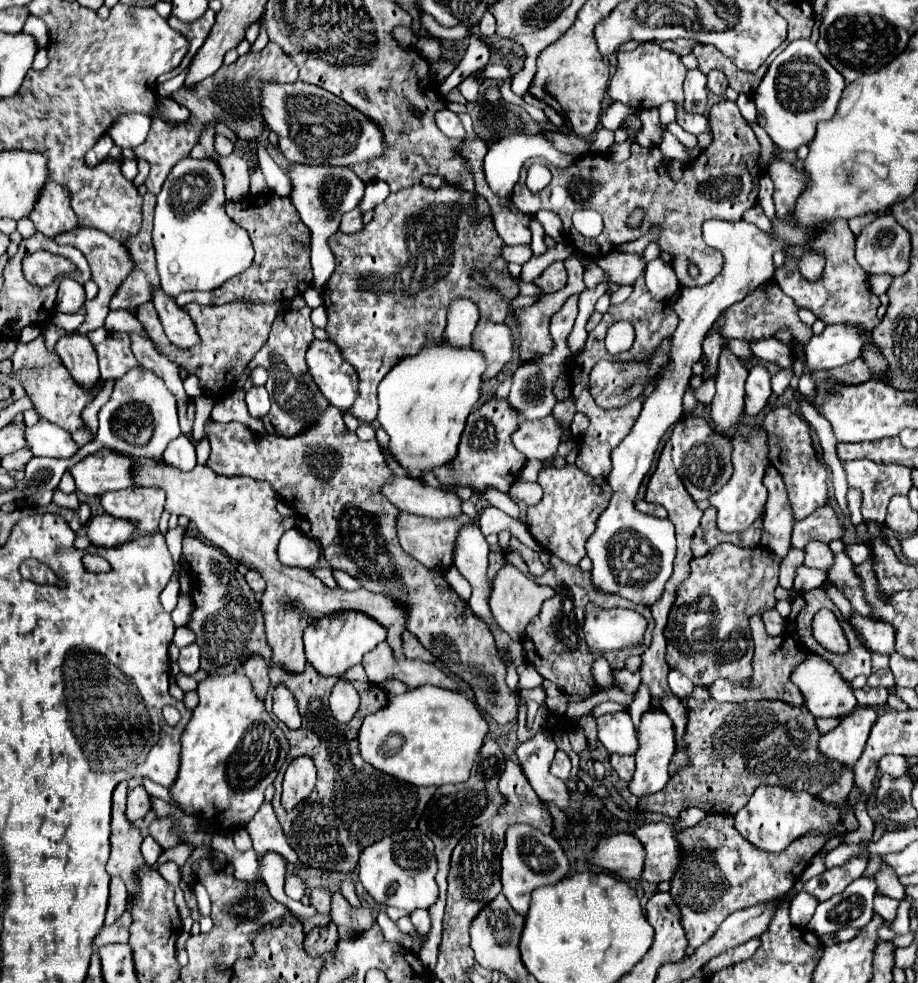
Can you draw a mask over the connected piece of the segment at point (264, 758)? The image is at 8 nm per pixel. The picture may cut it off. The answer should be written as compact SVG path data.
M242 672L226 674L226 676L206 676L198 682L200 702L192 712L192 718L182 734L182 756L180 756L180 772L170 788L170 794L176 804L184 808L186 814L200 812L198 816L206 822L212 822L218 828L230 828L240 822L248 822L264 802L264 790L274 782L280 766L288 754L288 738L284 736L280 722L264 710L264 702L254 696L254 688L250 678Z

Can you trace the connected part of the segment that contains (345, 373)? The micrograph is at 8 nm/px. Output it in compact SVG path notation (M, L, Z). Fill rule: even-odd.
M314 340L308 348L306 362L322 394L330 404L346 412L358 398L358 376L354 376L352 364L342 360L342 352L330 340Z

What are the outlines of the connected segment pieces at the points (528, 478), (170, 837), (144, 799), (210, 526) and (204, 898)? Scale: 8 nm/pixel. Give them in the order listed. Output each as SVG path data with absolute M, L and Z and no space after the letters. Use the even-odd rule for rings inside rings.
M528 460L526 466L522 468L522 472L518 474L518 480L520 482L536 482L536 476L538 476L540 468L542 468L540 460Z
M160 818L154 820L154 822L150 824L150 836L152 836L164 850L180 844L180 838L172 834L172 822L170 822L170 820L160 820Z
M136 786L130 794L128 794L128 810L126 810L126 818L130 822L144 818L148 812L152 810L152 802L150 802L150 794L142 788Z
M140 458L136 466L136 480L140 486L156 486L166 492L166 510L172 514L184 514L188 520L196 524L206 540L220 546L230 558L246 564L250 570L256 570L266 580L266 592L260 600L260 608L266 620L266 636L268 644L272 646L272 664L284 666L290 672L300 672L306 665L306 655L302 640L304 628L324 616L338 610L360 610L378 620L386 630L394 656L398 660L404 658L402 654L402 632L406 630L408 616L404 614L390 596L374 594L368 590L328 590L318 578L312 576L310 570L286 566L278 560L278 540L280 536L296 526L294 518L286 518L276 510L278 496L270 488L270 484L254 480L254 478L240 478L240 476L218 476L208 466L198 464L190 472L182 472L178 468L158 464L148 458Z
M197 881L193 891L196 896L198 906L200 906L200 914L202 914L202 916L208 916L208 914L210 914L210 898L208 898L206 889L199 881Z

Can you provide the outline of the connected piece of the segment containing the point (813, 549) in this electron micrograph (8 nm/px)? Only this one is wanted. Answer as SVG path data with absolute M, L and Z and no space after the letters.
M812 542L810 546L806 546L804 566L808 566L808 568L818 568L818 570L828 572L828 570L834 566L834 552L830 550L828 544Z

